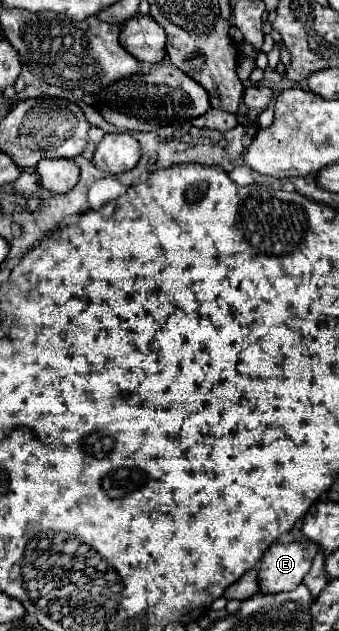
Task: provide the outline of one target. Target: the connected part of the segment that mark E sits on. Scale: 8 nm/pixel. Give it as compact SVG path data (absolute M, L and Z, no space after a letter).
M307 539L273 543L259 563L259 591L281 593L297 587L311 569L317 551L319 547Z

